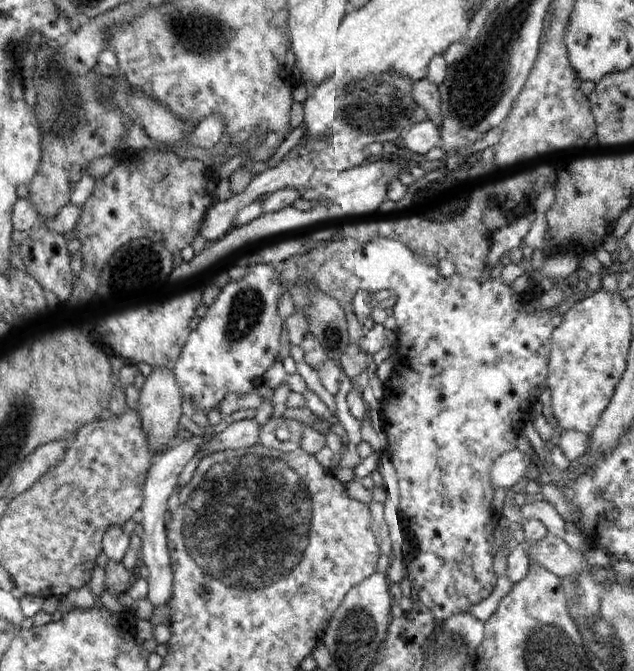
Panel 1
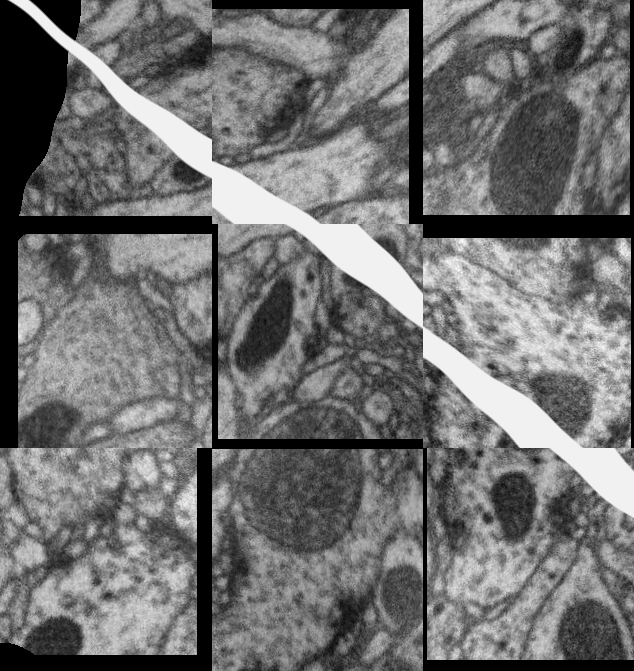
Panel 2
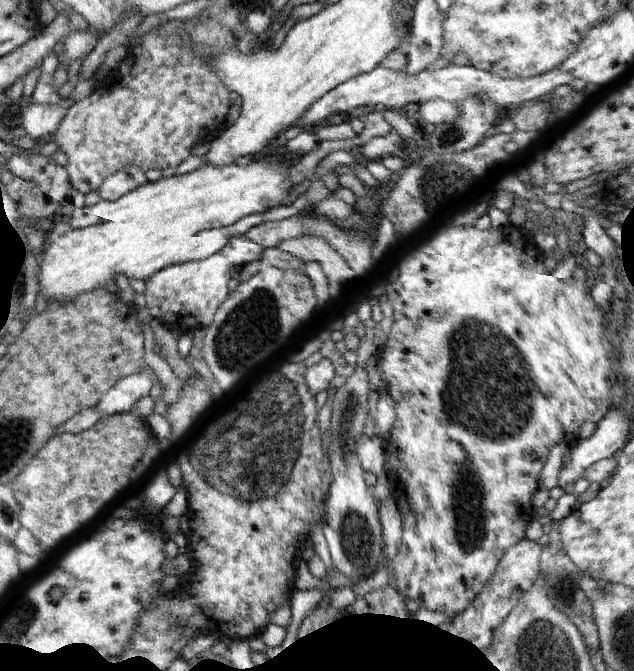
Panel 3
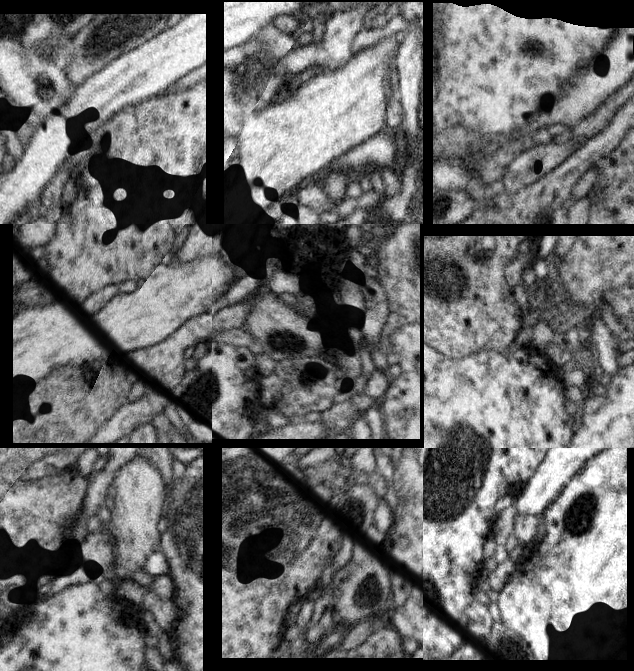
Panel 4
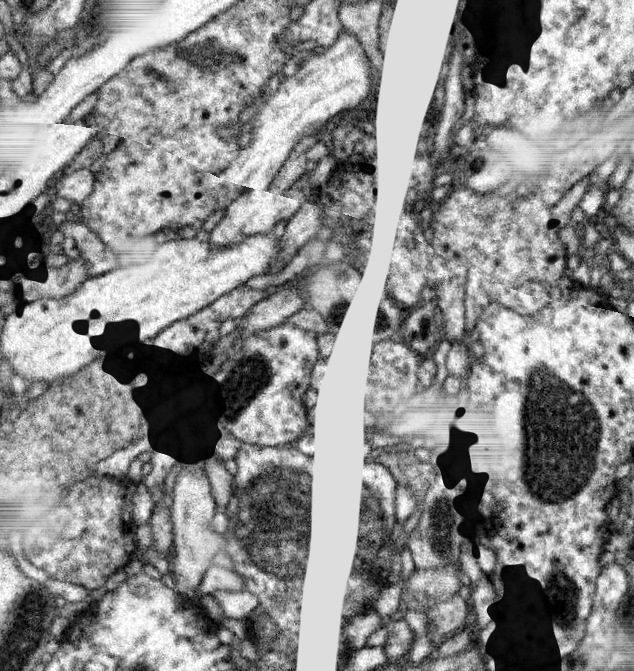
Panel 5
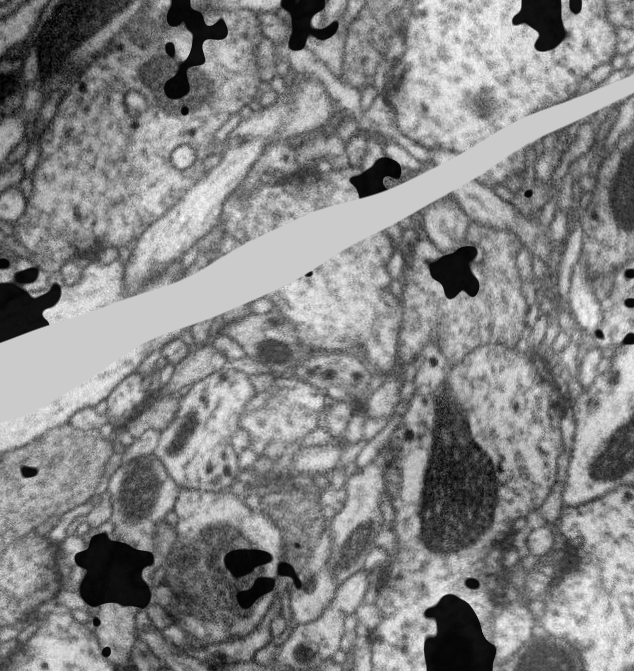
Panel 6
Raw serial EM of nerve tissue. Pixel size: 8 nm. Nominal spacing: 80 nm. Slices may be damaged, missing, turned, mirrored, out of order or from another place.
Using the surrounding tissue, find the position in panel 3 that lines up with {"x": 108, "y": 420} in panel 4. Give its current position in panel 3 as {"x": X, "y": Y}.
{"x": 133, "y": 374}

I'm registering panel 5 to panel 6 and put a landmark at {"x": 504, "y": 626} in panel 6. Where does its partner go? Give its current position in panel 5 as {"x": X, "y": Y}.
{"x": 608, "y": 578}

